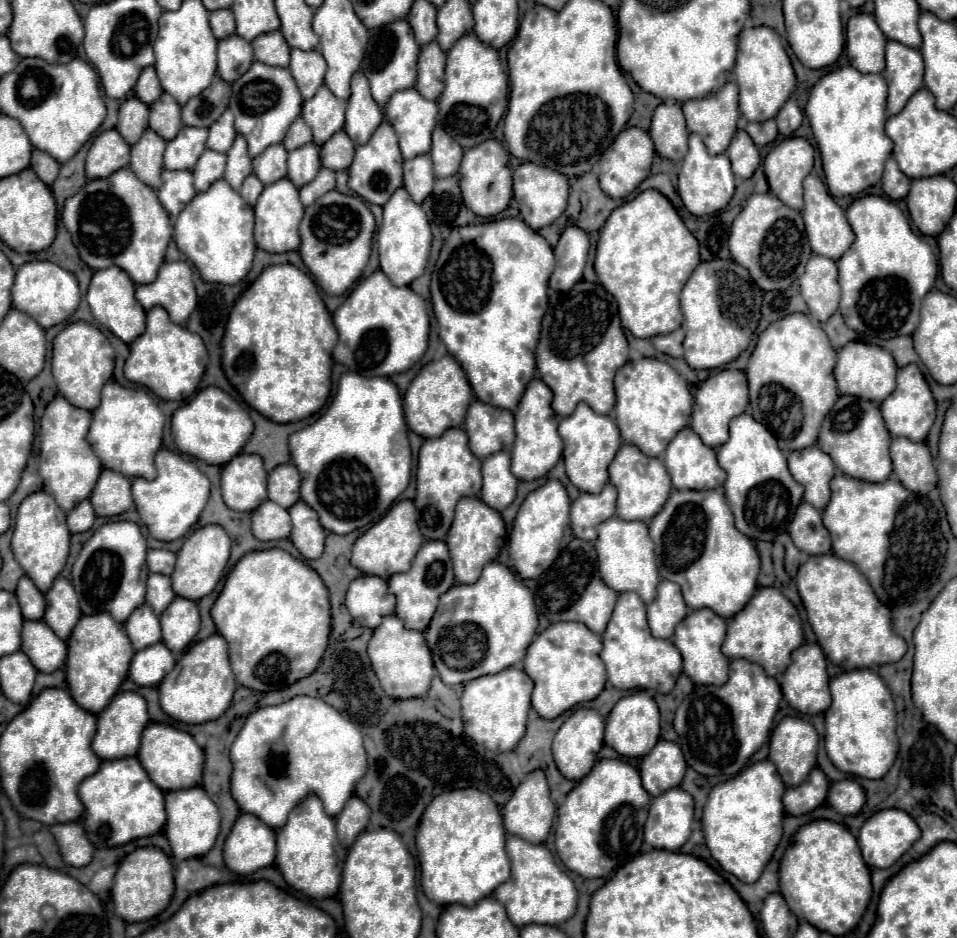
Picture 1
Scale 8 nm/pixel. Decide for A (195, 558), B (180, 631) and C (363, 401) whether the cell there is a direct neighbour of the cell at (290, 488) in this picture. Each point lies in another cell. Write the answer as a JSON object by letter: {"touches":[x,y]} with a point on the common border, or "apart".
{"A":"apart","B":"apart","C":{"touches":[300,478]}}

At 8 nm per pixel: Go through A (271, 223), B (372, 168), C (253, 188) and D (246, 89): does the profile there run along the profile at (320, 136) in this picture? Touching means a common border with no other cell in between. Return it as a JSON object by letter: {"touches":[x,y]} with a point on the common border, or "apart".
{"A":"apart","B":"apart","C":"apart","D":{"touches":[301,107]}}

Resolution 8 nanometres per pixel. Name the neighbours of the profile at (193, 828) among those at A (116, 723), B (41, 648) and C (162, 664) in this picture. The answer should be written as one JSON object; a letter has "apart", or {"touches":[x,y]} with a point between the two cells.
{"A":"apart","B":"apart","C":"apart"}

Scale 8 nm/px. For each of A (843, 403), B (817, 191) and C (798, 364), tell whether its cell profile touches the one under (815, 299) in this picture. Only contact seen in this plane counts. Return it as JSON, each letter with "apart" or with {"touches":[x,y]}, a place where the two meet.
{"A":"apart","B":{"touches":[824,256]},"C":{"touches":[812,318]}}

